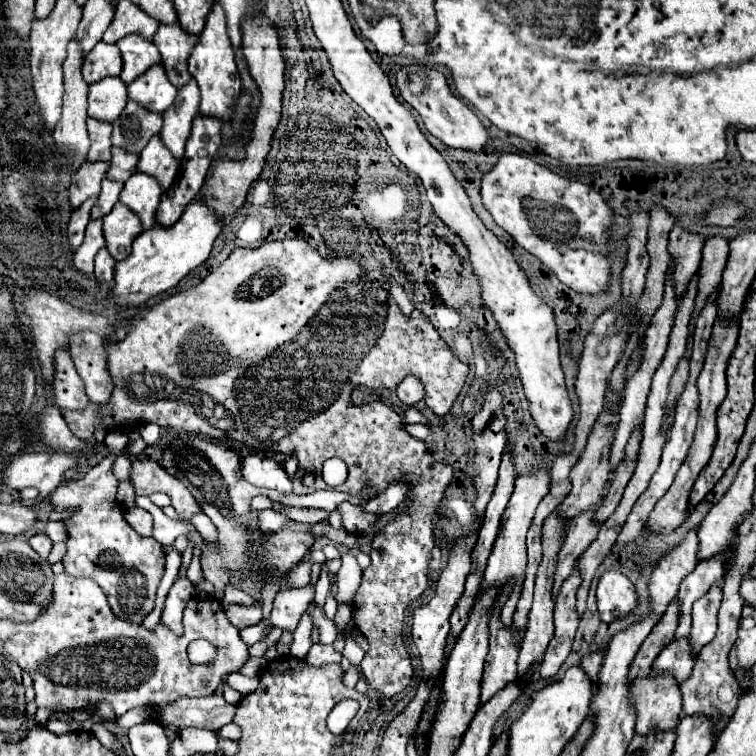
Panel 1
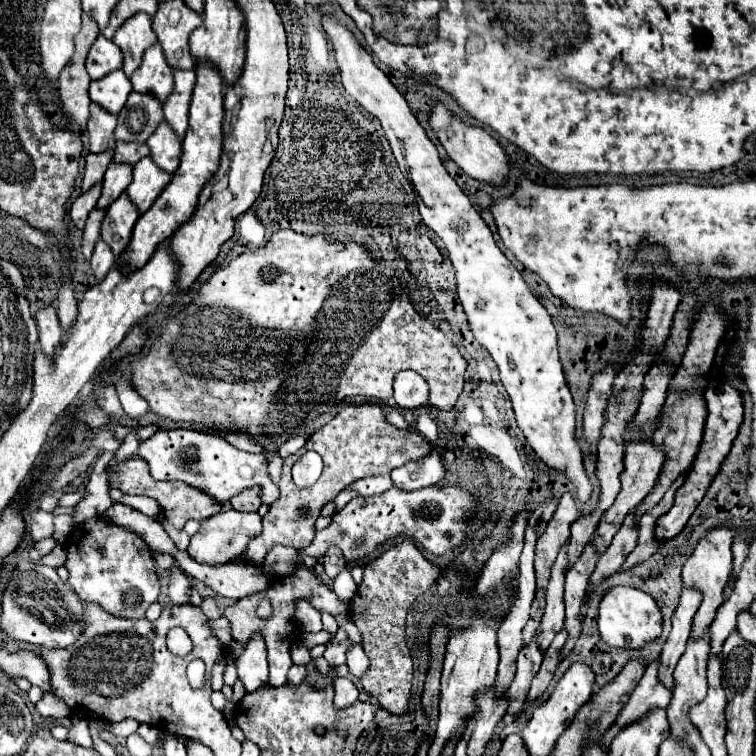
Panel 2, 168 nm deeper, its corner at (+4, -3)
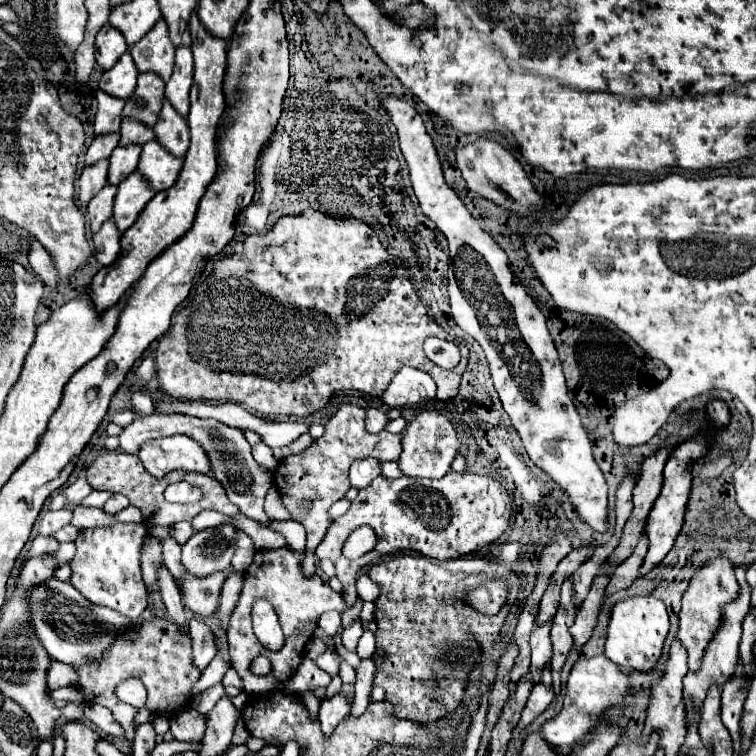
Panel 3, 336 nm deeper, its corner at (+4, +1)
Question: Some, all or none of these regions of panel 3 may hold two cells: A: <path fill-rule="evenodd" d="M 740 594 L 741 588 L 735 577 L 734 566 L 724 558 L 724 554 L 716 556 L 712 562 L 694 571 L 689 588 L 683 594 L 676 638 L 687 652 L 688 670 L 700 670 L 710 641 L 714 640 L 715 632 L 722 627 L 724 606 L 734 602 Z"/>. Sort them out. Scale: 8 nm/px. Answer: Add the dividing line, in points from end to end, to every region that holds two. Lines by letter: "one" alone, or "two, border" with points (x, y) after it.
A: one

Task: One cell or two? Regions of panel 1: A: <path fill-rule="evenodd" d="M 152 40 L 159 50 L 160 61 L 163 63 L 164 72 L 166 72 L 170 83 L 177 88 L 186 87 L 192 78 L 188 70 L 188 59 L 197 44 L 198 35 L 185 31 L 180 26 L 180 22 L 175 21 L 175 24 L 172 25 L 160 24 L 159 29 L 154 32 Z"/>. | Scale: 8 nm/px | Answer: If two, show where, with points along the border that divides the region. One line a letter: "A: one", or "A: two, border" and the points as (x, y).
A: one

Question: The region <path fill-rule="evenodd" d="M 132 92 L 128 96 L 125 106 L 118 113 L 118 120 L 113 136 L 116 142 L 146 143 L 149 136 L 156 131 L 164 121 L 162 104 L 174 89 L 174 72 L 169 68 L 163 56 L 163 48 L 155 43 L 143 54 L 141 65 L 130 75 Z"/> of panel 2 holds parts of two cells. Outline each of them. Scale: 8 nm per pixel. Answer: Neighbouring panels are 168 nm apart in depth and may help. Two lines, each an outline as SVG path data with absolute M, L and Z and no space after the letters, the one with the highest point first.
M155 43L143 54L141 65L130 75L132 92L153 95L160 103L174 89L174 72L163 56L163 48Z
M131 92L118 113L113 136L116 142L146 143L164 121L162 103L153 95Z

